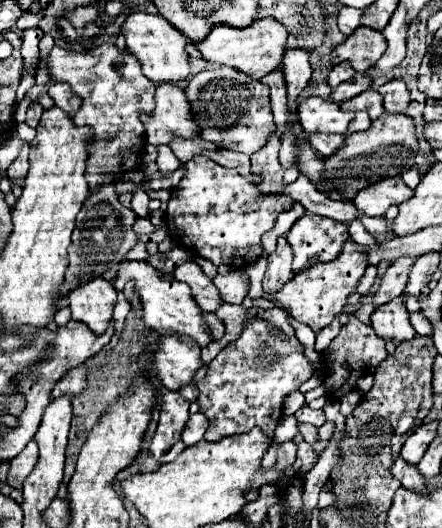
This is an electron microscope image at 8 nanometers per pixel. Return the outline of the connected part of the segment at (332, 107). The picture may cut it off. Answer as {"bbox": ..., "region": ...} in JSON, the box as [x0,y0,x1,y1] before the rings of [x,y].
{"bbox":[297,96,353,134],"region":[[[309,96],[299,102],[297,116],[303,130],[309,134],[347,134],[347,124],[353,120],[353,112],[345,112],[339,104],[317,96]]]}

